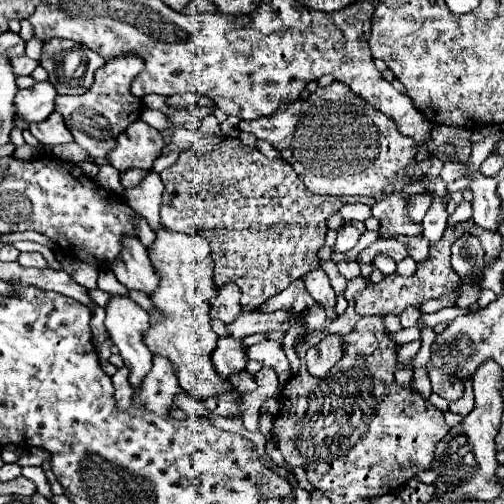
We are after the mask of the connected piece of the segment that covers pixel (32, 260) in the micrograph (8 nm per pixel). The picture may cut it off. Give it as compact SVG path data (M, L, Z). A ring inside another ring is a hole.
M20 253L18 263L24 267L48 267L48 261L40 253Z

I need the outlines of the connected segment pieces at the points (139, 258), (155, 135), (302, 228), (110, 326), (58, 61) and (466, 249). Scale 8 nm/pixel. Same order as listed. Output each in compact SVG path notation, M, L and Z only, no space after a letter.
M124 237L122 245L122 261L112 267L112 273L128 289L152 297L156 285L160 285L160 275L148 257L148 249L134 237Z
M138 119L118 137L118 145L112 149L112 153L108 153L108 159L110 165L120 171L132 167L152 169L154 159L160 157L164 147L164 135L142 119Z
M208 135L182 151L178 161L160 173L164 184L160 208L162 223L180 233L198 233L210 241L214 283L224 285L234 281L242 291L242 309L258 309L268 297L286 289L292 281L318 267L318 249L324 245L326 219L342 205L352 203L352 197L314 195L310 193L292 165L284 159L268 159L256 147L246 147L240 139L224 135Z
M112 297L108 307L106 307L106 321L104 321L104 325L106 325L108 335L112 337L114 345L120 349L124 365L130 371L128 381L130 381L132 389L134 391L140 389L140 383L144 381L144 377L152 369L152 351L142 341L144 339L144 331L148 331L148 325L150 325L148 313L138 303L134 303L130 297Z
M54 37L52 41L44 43L40 65L48 71L48 75L50 75L48 79L60 95L80 95L92 85L94 71L104 65L104 57L100 57L100 53L96 53L96 51L88 49L86 45L80 45L76 41Z
M462 233L454 245L452 245L452 267L460 275L460 285L458 285L458 299L456 305L458 309L470 309L472 305L478 303L482 287L482 271L484 271L484 249L482 243L476 235L472 233Z

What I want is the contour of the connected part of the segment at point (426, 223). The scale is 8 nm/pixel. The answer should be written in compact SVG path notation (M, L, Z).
M432 193L432 197L434 197L434 203L432 203L432 207L428 209L428 213L426 213L424 221L422 221L422 227L424 227L422 235L428 239L430 247L434 247L442 239L442 233L444 233L446 221L448 221L446 203L434 193Z

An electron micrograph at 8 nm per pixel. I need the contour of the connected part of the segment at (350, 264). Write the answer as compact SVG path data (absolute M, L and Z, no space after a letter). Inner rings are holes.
M340 261L338 263L338 271L342 277L346 279L354 279L360 275L360 265L356 261Z

